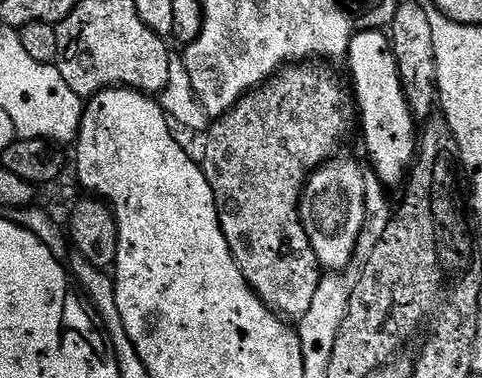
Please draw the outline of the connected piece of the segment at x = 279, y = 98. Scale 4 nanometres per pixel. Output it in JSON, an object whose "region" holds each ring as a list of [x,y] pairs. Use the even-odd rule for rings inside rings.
{"region":[[[295,62],[283,70],[279,70],[266,81],[265,84],[255,88],[253,92],[246,93],[242,99],[238,100],[230,111],[217,117],[209,125],[206,140],[206,157],[201,157],[202,173],[208,178],[212,186],[214,195],[214,205],[218,211],[218,221],[222,227],[224,238],[232,250],[234,260],[238,264],[238,269],[244,274],[244,278],[250,283],[254,292],[269,306],[272,311],[278,313],[283,318],[300,318],[308,314],[308,305],[312,303],[312,297],[316,295],[316,286],[322,281],[323,273],[312,246],[308,242],[308,234],[304,230],[302,221],[298,218],[298,202],[302,199],[302,190],[306,186],[306,180],[310,173],[321,168],[327,160],[335,159],[339,155],[338,147],[342,144],[342,139],[350,132],[350,127],[356,124],[356,101],[351,89],[338,81],[338,76],[333,72],[333,67],[327,66],[322,62]]]}

